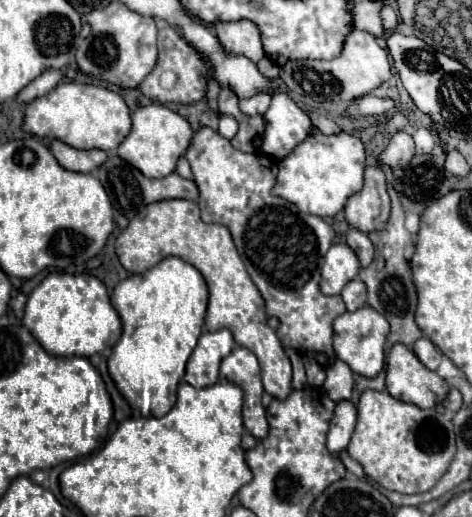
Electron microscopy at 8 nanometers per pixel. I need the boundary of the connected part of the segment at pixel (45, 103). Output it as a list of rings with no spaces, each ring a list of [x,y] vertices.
[[[64,81],[44,97],[34,99],[24,111],[24,133],[46,139],[58,139],[74,149],[104,149],[114,151],[130,131],[130,111],[122,95],[92,83]]]

